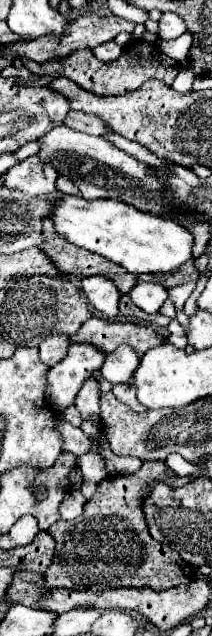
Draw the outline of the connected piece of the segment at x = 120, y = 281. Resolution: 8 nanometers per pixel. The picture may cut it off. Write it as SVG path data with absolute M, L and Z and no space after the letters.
M44 219L42 249L64 275L72 275L78 279L92 277L92 275L106 275L116 283L116 287L122 293L128 293L138 283L138 275L128 275L124 267L116 267L116 263L108 263L108 259L96 253L84 251L68 243L62 235L56 235L56 227L52 227L52 219Z

